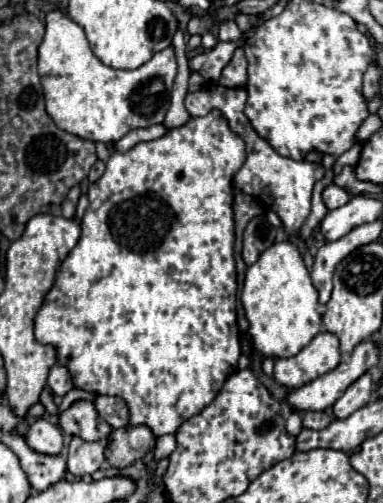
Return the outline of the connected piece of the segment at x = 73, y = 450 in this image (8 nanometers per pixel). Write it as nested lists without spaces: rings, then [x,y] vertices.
[[[72,437],[68,445],[68,471],[76,477],[92,475],[104,461],[104,445]]]

